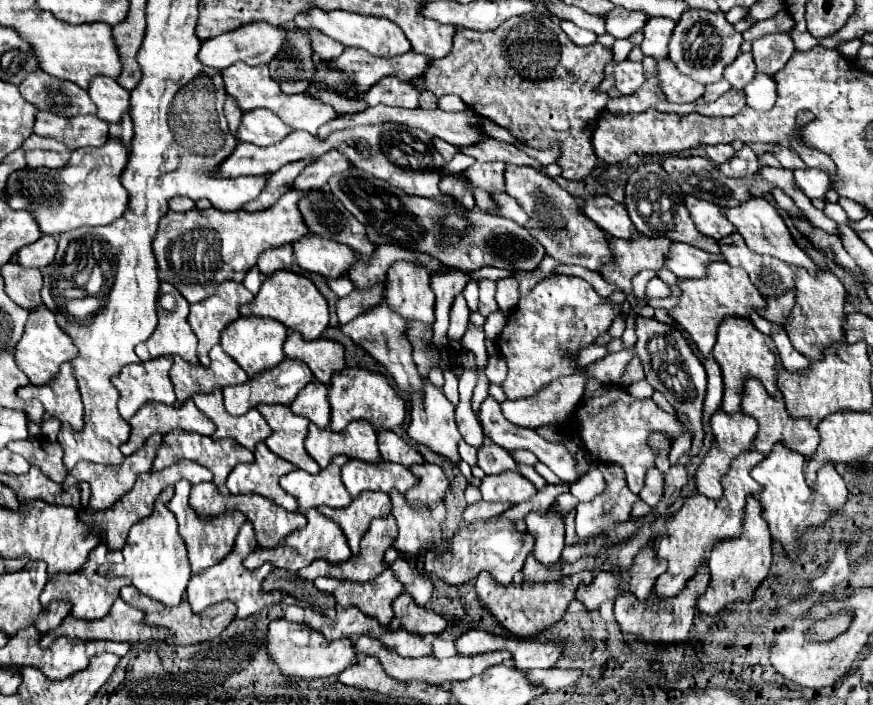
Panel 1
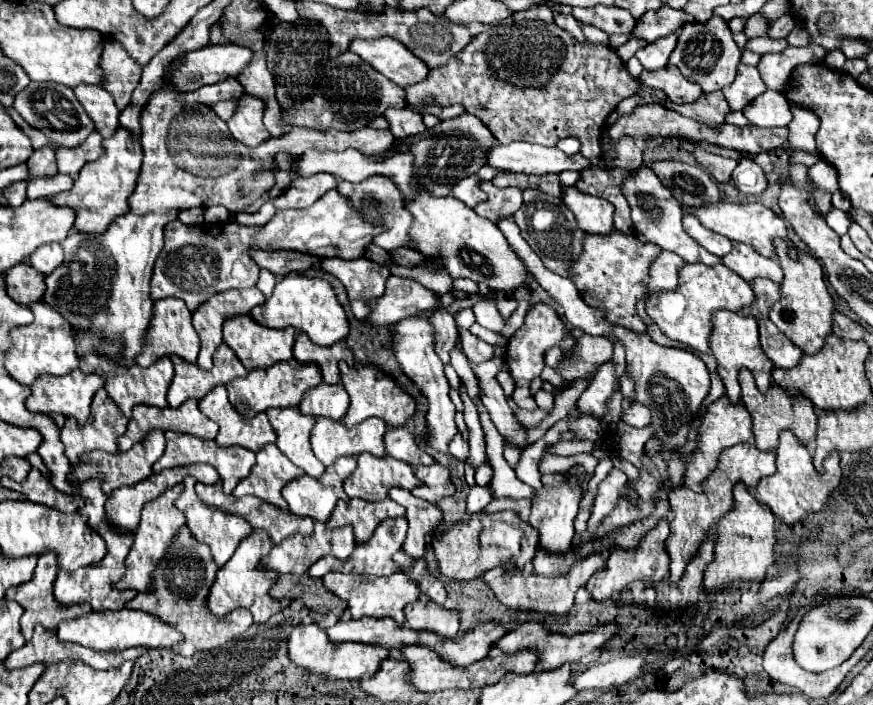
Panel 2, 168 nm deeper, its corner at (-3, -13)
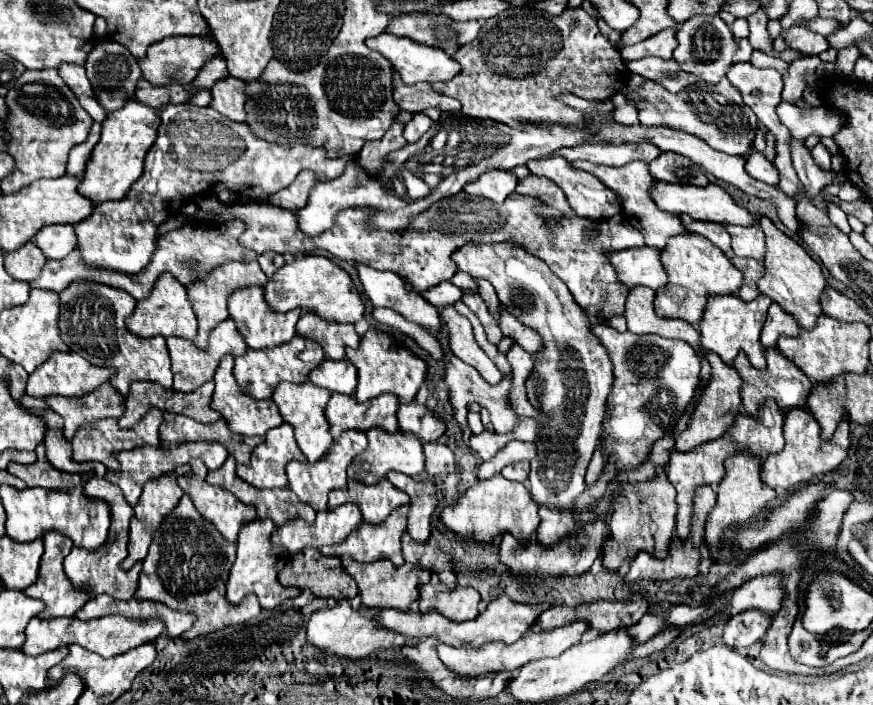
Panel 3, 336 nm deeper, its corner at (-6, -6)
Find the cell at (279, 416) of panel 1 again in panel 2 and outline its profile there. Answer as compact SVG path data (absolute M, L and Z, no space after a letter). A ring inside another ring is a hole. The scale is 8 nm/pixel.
M272 408L266 410L270 424L278 434L278 448L290 458L296 466L304 468L304 472L312 478L320 478L324 474L324 464L312 454L310 432L316 418L308 418L300 414L300 408Z

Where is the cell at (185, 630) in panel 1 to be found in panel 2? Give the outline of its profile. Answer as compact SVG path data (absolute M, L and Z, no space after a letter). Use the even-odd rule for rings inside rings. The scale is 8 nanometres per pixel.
M184 524L180 528L180 534L176 534L172 546L168 546L160 566L156 568L156 574L152 574L152 590L148 594L138 594L132 602L128 602L128 608L156 614L166 624L176 626L188 640L188 646L192 648L192 652L202 652L202 650L212 650L216 646L222 646L234 636L248 630L254 620L250 610L244 610L244 608L238 608L224 618L216 618L206 608L208 590L216 580L216 572L218 572L218 566L216 562L212 562L212 554L208 546L196 542L188 526Z

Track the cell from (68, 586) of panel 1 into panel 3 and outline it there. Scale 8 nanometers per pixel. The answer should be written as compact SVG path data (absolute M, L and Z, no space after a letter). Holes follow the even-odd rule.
M113 527L107 543L103 547L99 547L99 551L83 551L81 547L73 547L71 553L65 557L65 563L63 563L71 585L75 589L83 589L87 593L105 593L105 595L111 595L115 599L129 601L133 597L133 593L137 591L137 585L139 585L141 563L135 563L129 571L123 571L121 561L127 557L127 551L121 543L123 541L119 539L119 529Z

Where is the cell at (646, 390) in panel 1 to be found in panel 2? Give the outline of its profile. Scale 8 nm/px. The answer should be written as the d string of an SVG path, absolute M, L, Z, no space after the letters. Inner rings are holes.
M634 402L634 404L630 404L630 406L624 404L622 408L624 408L624 410L622 410L622 420L624 420L626 424L630 424L630 426L634 426L634 428L644 428L644 426L650 424L650 418L652 418L650 408L640 406L638 402Z

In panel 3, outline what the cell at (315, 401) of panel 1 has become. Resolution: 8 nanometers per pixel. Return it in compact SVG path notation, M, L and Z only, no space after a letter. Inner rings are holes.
M331 359L323 361L323 367L317 367L311 371L309 381L317 387L323 387L331 393L343 393L353 395L355 391L355 367L347 363L347 359L335 363Z

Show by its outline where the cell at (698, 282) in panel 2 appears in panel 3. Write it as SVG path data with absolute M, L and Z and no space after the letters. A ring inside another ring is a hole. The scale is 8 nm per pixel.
M681 235L671 239L667 247L661 251L663 267L667 269L669 283L655 293L655 313L665 319L683 319L691 325L699 325L709 295L725 293L735 295L743 285L743 273L733 267L733 263L725 257L725 253L707 243L707 239L699 235Z

